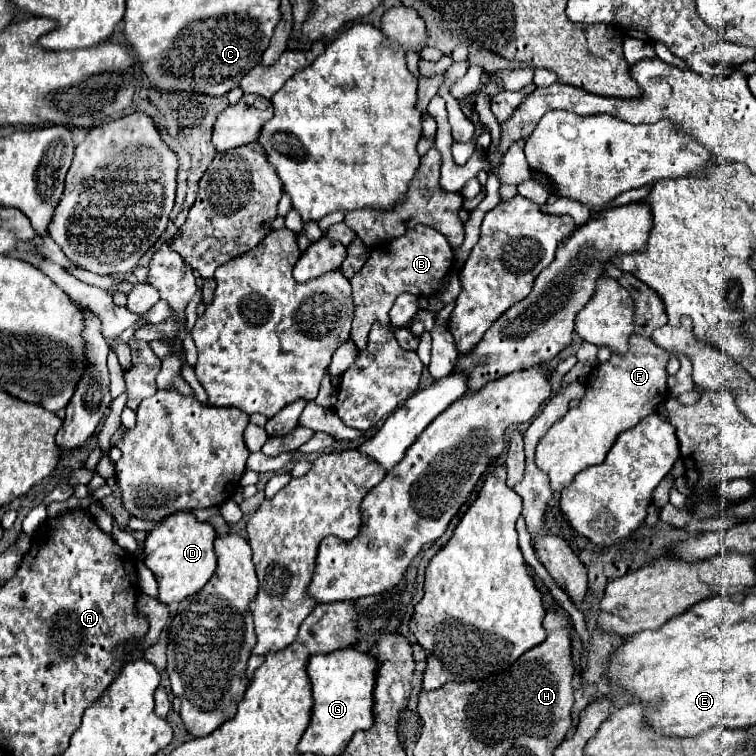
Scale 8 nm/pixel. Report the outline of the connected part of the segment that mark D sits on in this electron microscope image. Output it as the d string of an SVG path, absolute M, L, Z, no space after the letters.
M177 512L167 516L165 522L153 528L143 544L143 562L153 572L159 594L157 600L163 604L181 602L191 594L197 594L213 576L217 568L217 558L213 552L215 530L207 522L195 520L189 512Z

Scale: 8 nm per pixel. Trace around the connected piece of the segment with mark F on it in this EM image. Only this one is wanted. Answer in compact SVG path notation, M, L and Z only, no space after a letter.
M635 336L629 340L625 354L613 354L587 376L587 392L577 408L571 408L549 432L539 440L535 458L537 466L549 476L553 492L567 488L575 476L591 464L601 464L619 432L635 426L641 418L653 414L669 398L667 362L671 354L659 348L651 338Z

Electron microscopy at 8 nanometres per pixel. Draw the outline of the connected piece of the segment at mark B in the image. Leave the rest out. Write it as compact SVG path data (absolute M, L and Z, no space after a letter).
M415 226L407 234L395 238L393 242L373 248L365 266L351 278L353 302L355 302L351 340L357 344L357 348L363 350L367 346L367 336L375 322L381 322L383 326L389 324L389 310L393 306L393 300L401 292L411 292L415 296L425 298L435 296L451 264L453 264L451 244L441 232L429 226Z

